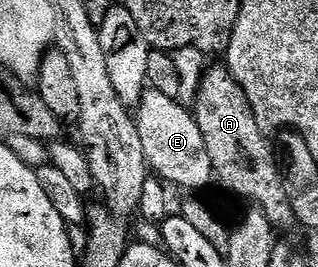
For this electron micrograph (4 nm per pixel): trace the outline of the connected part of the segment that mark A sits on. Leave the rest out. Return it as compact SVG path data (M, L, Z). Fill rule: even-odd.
M226 67L207 68L198 88L198 98L192 102L192 112L198 120L200 135L208 146L208 156L212 158L215 178L226 189L231 189L238 197L254 201L274 224L275 230L282 231L295 224L294 212L286 195L286 182L280 161L274 158L275 146L271 138L262 132L256 123L256 115L244 93L244 87L236 81Z

